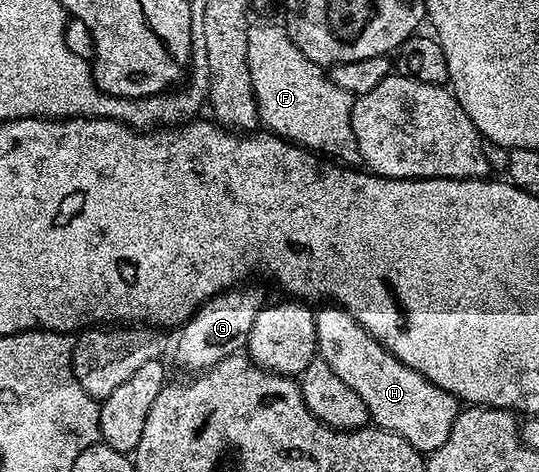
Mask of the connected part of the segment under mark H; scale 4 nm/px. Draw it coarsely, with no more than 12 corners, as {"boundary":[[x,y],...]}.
{"boundary":[[346,309],[315,316],[317,357],[376,428],[422,455],[457,398],[395,359]]}

